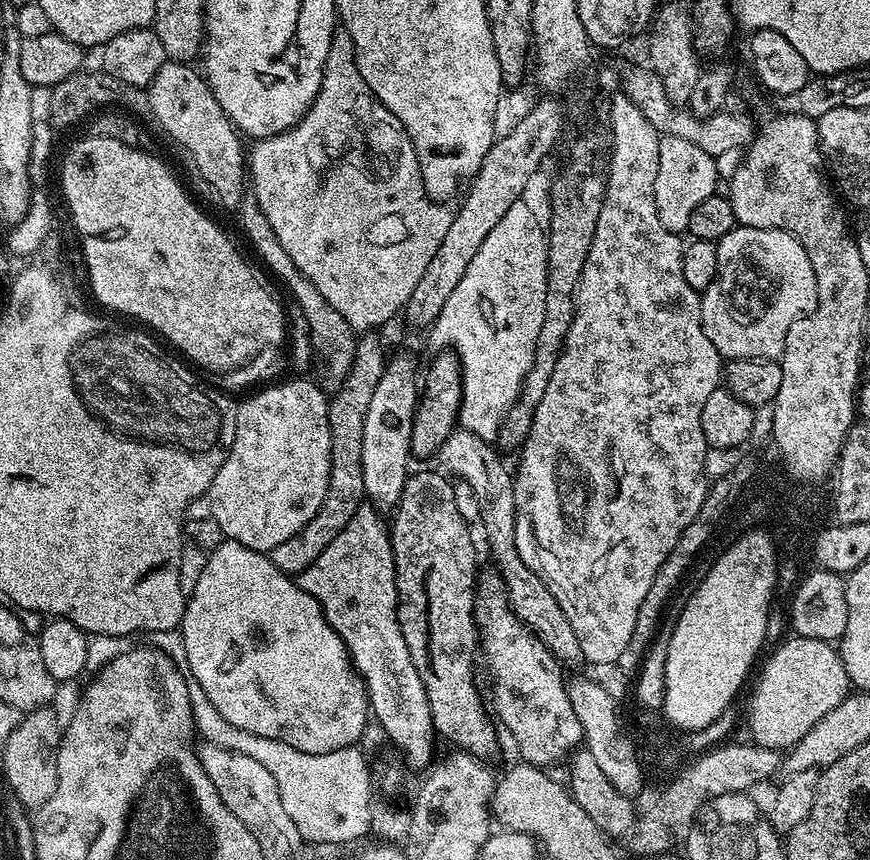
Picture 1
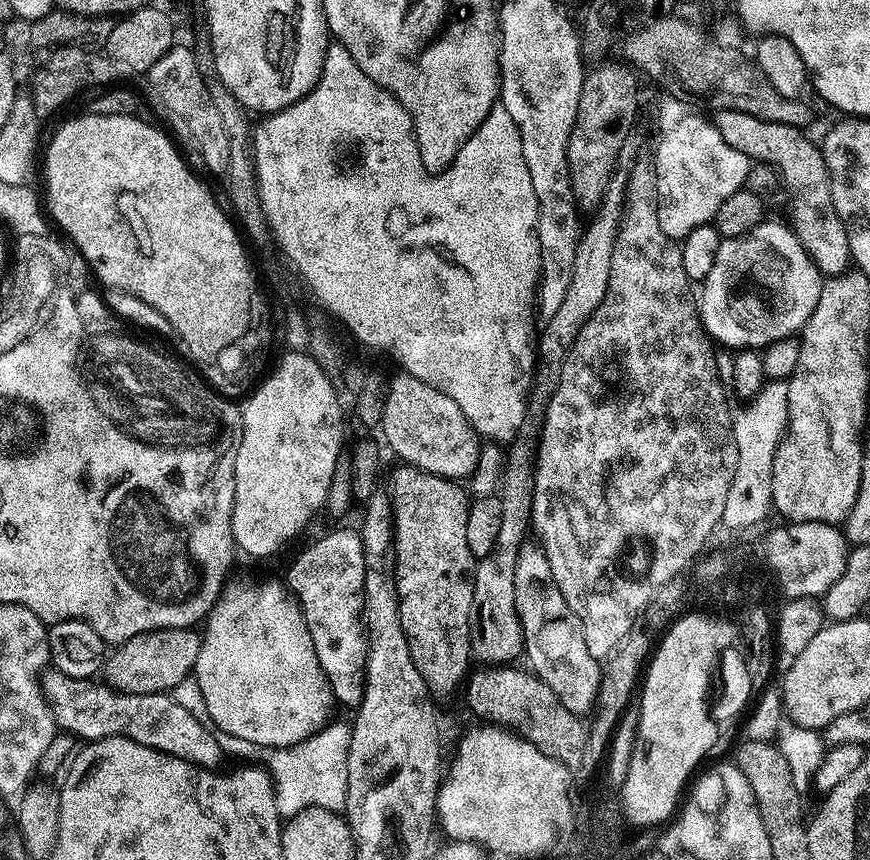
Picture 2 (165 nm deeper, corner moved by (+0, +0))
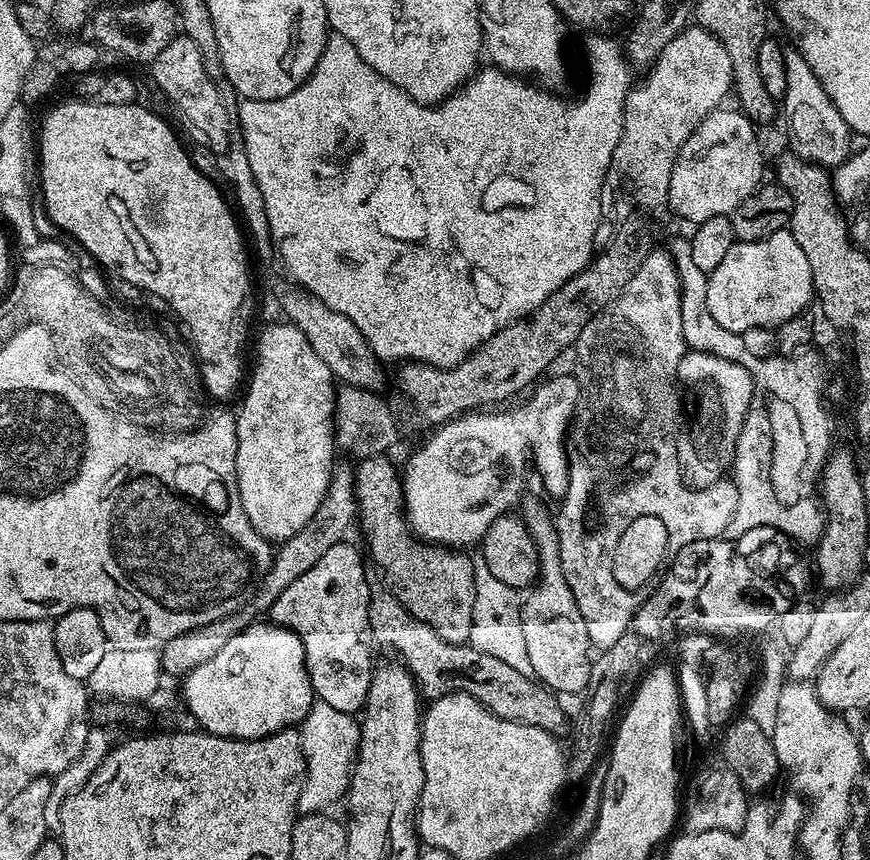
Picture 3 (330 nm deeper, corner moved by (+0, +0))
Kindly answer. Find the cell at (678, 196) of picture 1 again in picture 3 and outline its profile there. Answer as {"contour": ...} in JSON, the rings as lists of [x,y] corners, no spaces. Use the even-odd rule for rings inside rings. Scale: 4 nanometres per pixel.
{"contour":[[[728,107],[717,108],[693,130],[672,167],[668,207],[692,226],[706,222],[706,218],[731,216],[765,179],[764,156],[756,141],[757,129],[743,112]]]}

